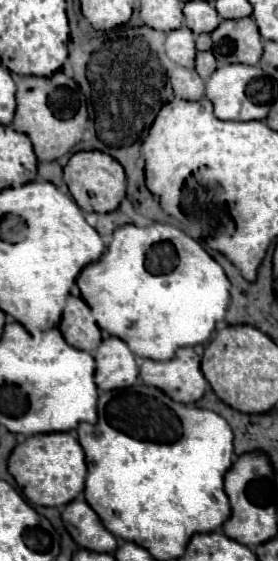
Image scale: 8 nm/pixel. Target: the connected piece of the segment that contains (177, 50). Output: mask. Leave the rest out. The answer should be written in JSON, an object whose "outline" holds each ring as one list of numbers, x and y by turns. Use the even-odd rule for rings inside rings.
{"outline":[[187,27,171,31,167,35,167,41,165,41,165,53,177,65,193,69,195,67,195,39,193,39,193,33]]}

